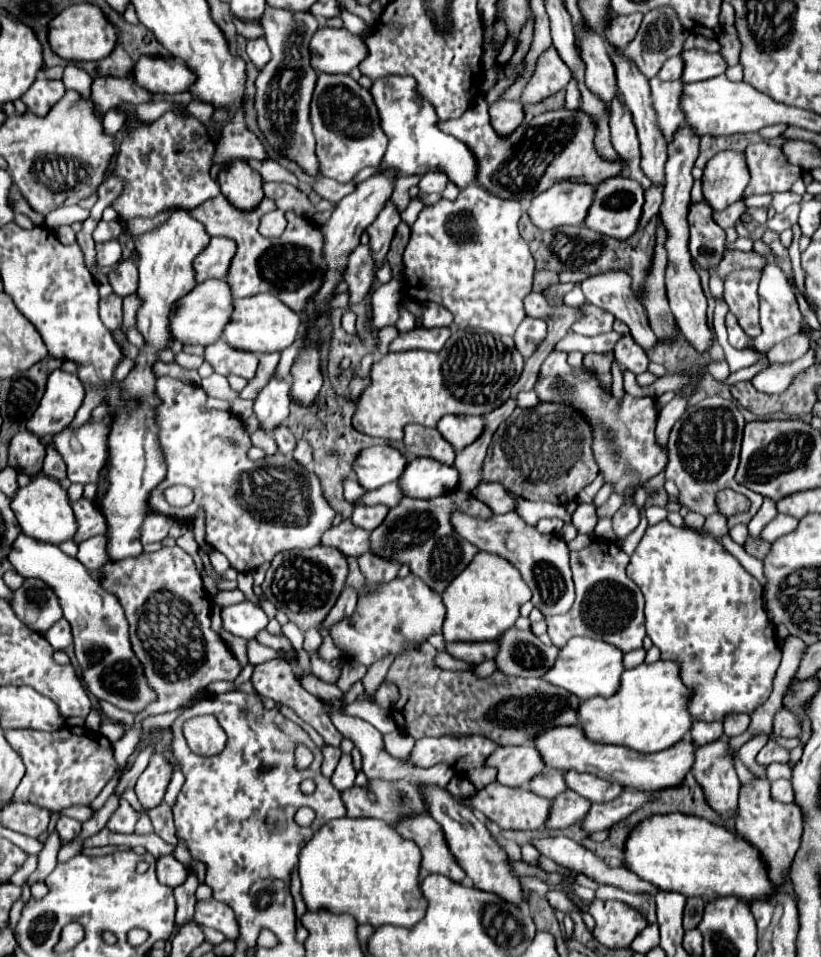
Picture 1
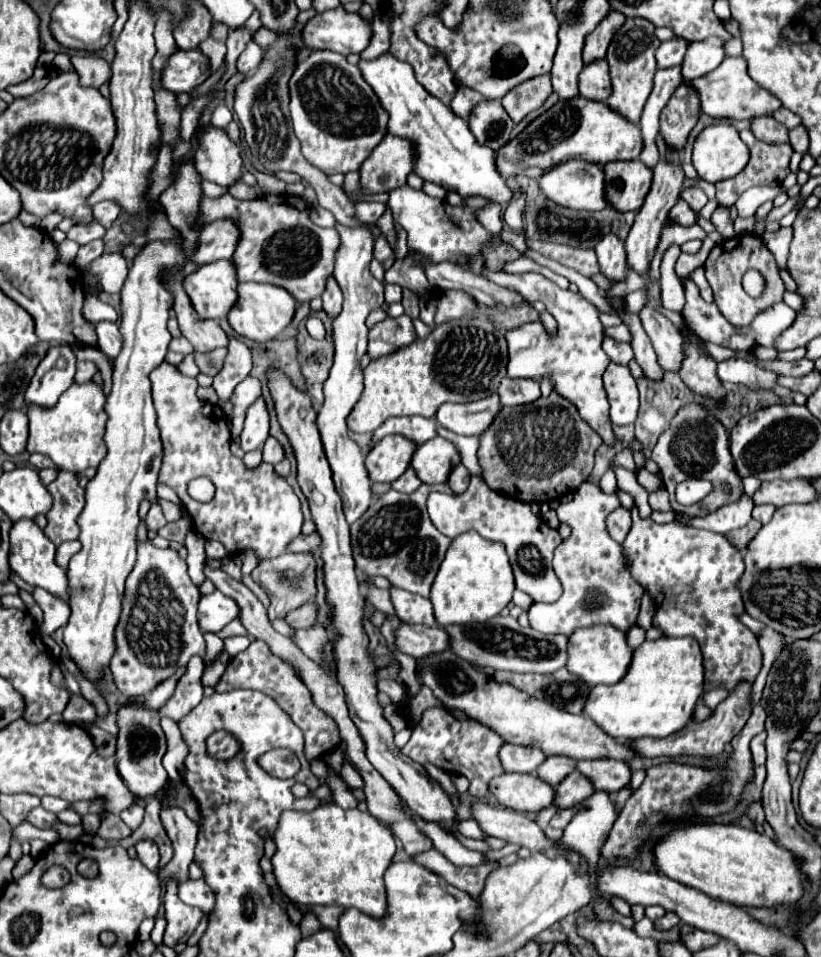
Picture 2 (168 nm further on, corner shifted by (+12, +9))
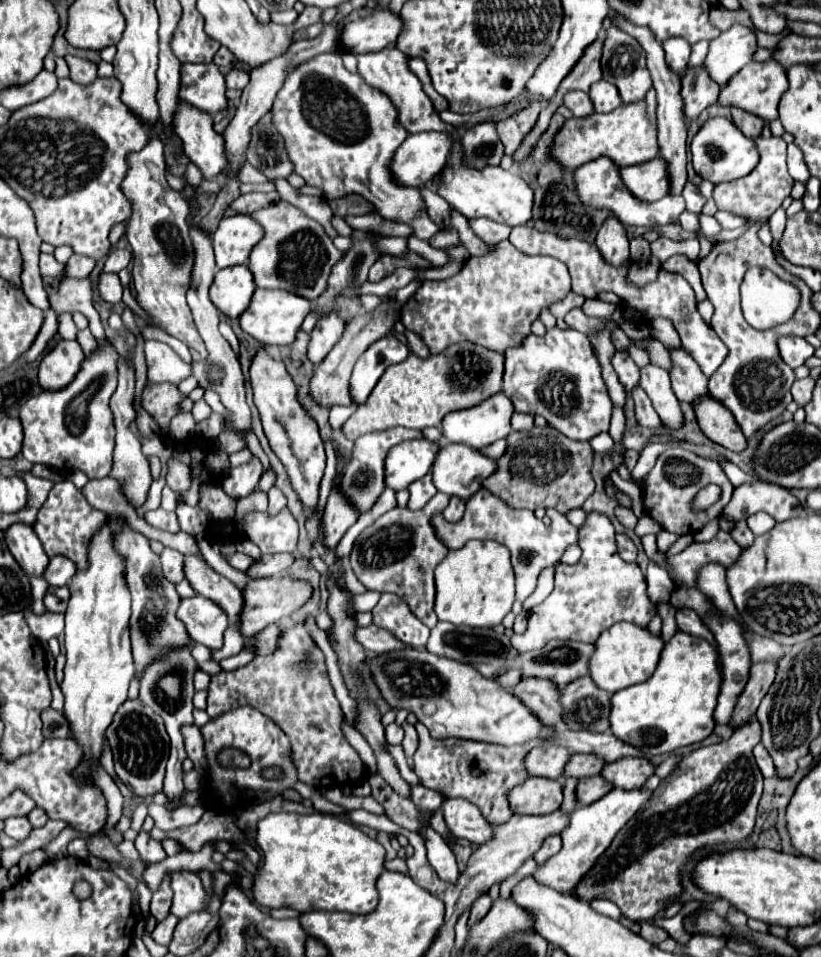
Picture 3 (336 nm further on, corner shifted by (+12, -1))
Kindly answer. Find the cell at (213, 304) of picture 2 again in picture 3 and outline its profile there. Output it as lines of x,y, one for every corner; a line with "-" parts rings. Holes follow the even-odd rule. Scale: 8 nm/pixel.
246,265
220,269
210,287
210,299
226,317
240,317
256,291
254,275

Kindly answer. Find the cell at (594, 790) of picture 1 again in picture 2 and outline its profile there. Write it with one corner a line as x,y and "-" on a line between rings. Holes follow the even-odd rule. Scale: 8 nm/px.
598,759
598,761
578,761
576,771
590,777
596,791
616,793
630,781
630,769
622,761

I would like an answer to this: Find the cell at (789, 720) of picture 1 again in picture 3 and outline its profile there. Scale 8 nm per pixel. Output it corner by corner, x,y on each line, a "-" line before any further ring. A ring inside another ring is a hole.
752,719
740,725
728,741
702,747
684,757
680,767
654,791
646,809
630,819
594,867
580,879
572,895
586,903
608,899
632,921
652,919
666,909
682,895
682,869
696,851
738,843
752,833
762,797
762,773
752,755
758,741
760,723

